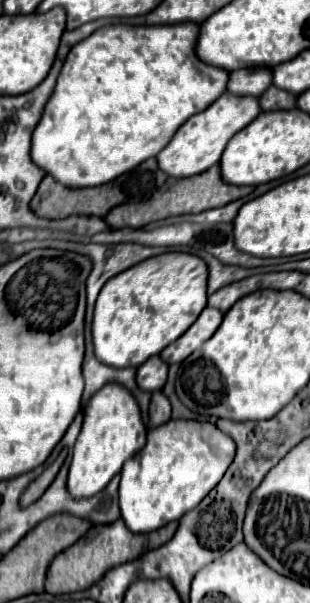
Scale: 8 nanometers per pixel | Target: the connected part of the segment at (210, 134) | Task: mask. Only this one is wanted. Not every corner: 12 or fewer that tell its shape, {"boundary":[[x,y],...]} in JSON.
{"boundary":[[222,93],[158,153],[170,177],[216,165],[260,115],[258,97]]}

